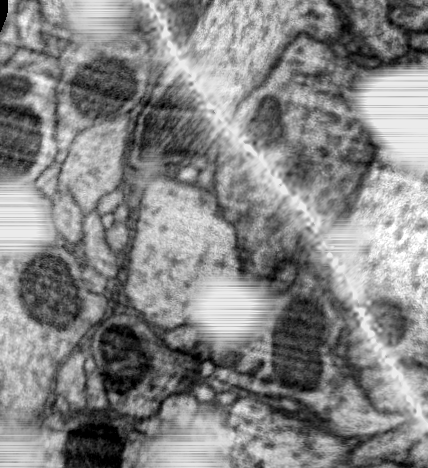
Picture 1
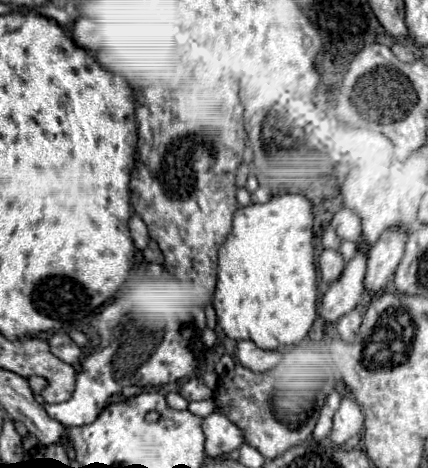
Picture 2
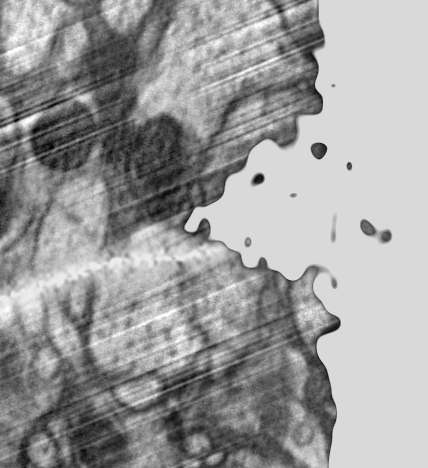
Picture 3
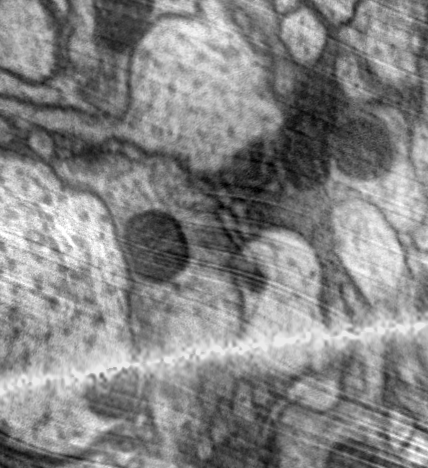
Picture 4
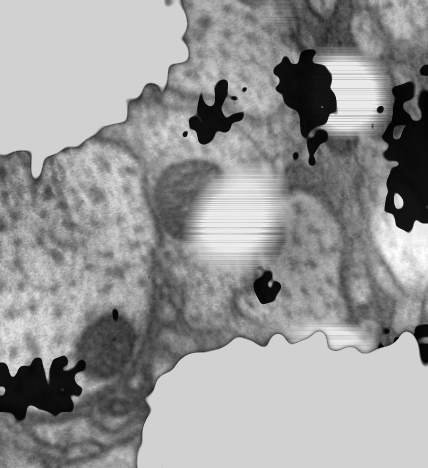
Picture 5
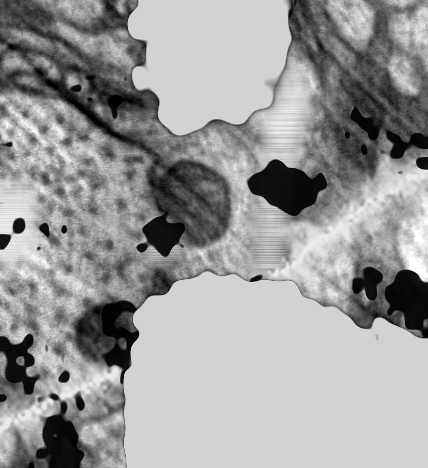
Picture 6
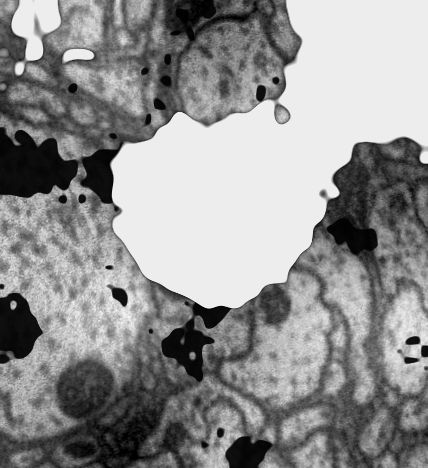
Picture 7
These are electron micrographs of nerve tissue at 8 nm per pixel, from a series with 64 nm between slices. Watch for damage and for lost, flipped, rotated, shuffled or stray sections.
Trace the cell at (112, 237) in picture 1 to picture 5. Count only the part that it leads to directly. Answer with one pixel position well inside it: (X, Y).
(360, 293)

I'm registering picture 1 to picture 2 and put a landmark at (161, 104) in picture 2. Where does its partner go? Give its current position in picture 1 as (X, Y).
(337, 111)

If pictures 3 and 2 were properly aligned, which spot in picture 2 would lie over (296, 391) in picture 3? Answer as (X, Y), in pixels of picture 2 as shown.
(111, 339)

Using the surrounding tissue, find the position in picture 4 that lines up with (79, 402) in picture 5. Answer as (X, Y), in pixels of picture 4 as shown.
(93, 442)

